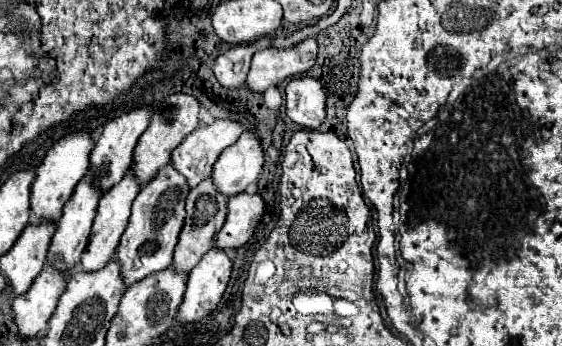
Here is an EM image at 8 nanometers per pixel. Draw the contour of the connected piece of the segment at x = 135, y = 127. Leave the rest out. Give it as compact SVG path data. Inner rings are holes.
M142 107L142 109L134 109L130 113L124 113L124 115L108 121L104 125L104 129L98 135L98 139L94 143L94 149L90 153L90 173L94 173L96 183L98 183L102 193L110 191L126 175L126 171L130 169L132 151L134 151L134 147L138 143L138 137L146 131L146 127L150 123L150 117L152 117L152 109Z

